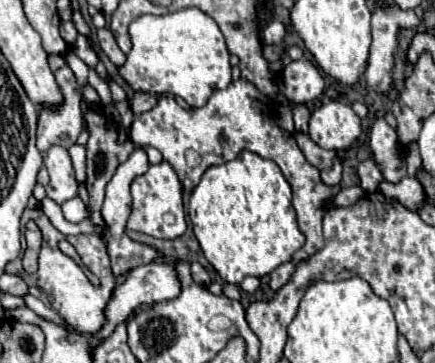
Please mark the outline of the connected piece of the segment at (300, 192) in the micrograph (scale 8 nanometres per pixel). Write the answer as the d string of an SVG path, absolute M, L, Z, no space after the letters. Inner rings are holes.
M239 79L231 83L229 87L215 91L209 97L207 105L193 109L193 111L181 109L171 95L163 95L159 97L157 105L151 111L135 117L135 121L129 127L129 137L135 141L135 145L151 145L161 151L163 159L169 161L171 167L177 171L185 191L193 191L209 167L223 165L235 159L243 151L257 153L259 157L271 159L279 165L279 169L283 171L285 179L289 181L293 189L293 207L297 211L297 223L307 241L293 255L291 261L280 265L270 274L269 285L273 291L279 290L289 281L299 261L311 257L315 251L323 247L321 219L325 213L321 211L321 203L339 191L339 187L327 187L319 179L319 171L307 163L293 135L275 125L273 115L271 115L275 113L275 107L277 107L275 101L261 95L255 89L255 85L247 83L245 79ZM189 149L201 155L201 163L195 167L189 167L185 161L185 153Z

